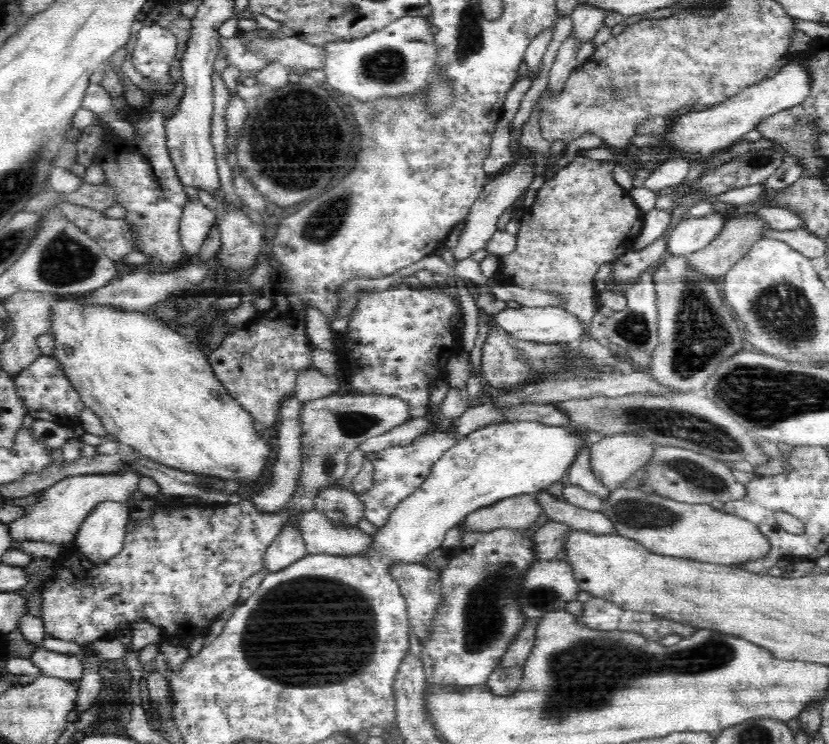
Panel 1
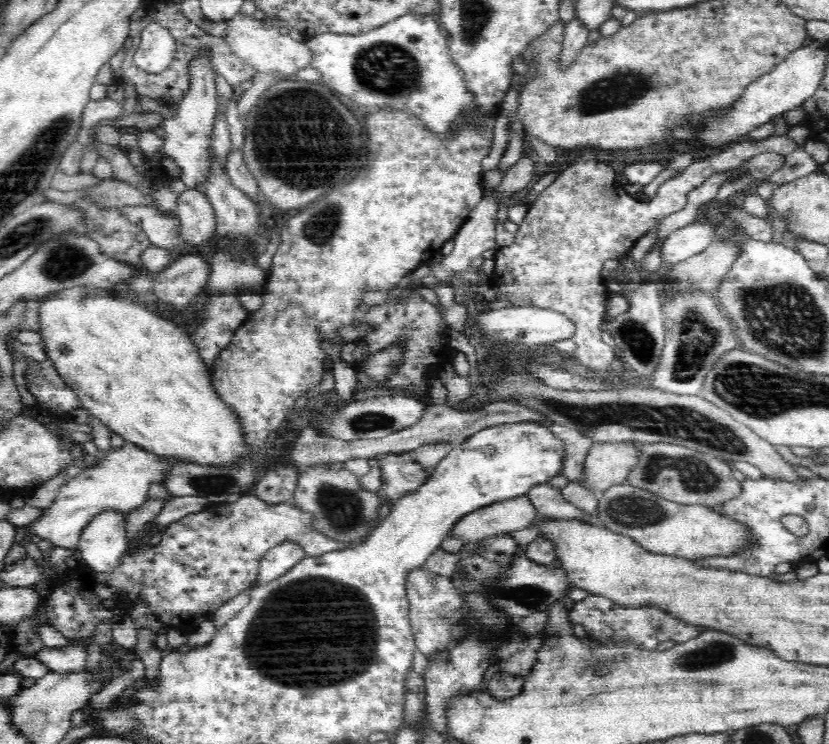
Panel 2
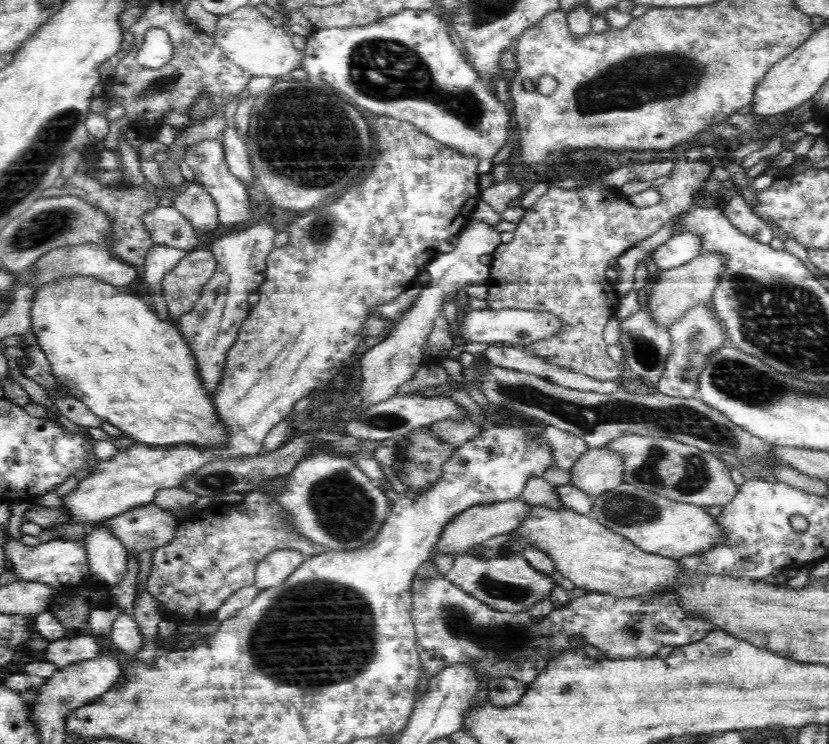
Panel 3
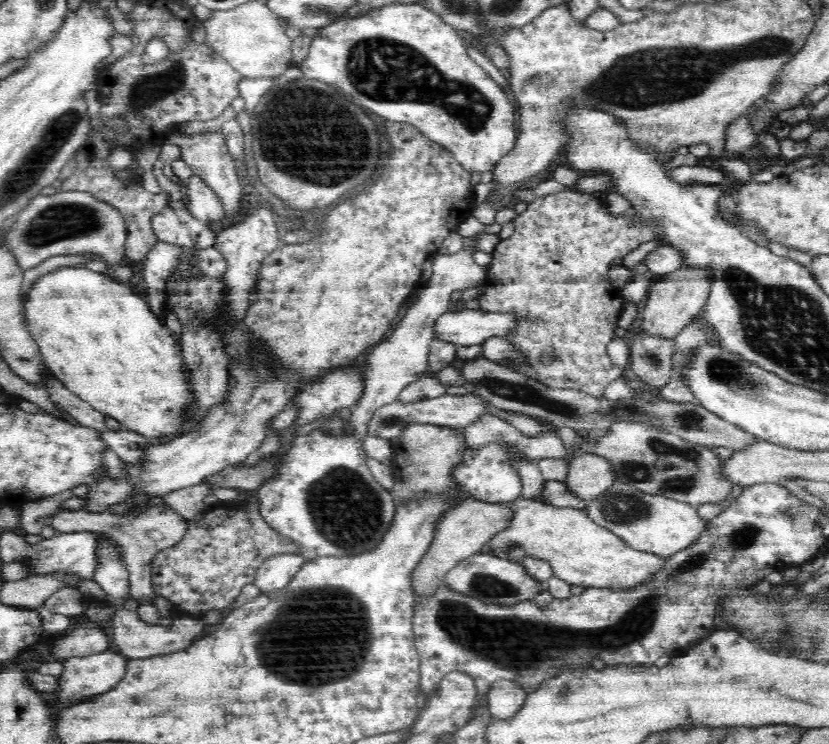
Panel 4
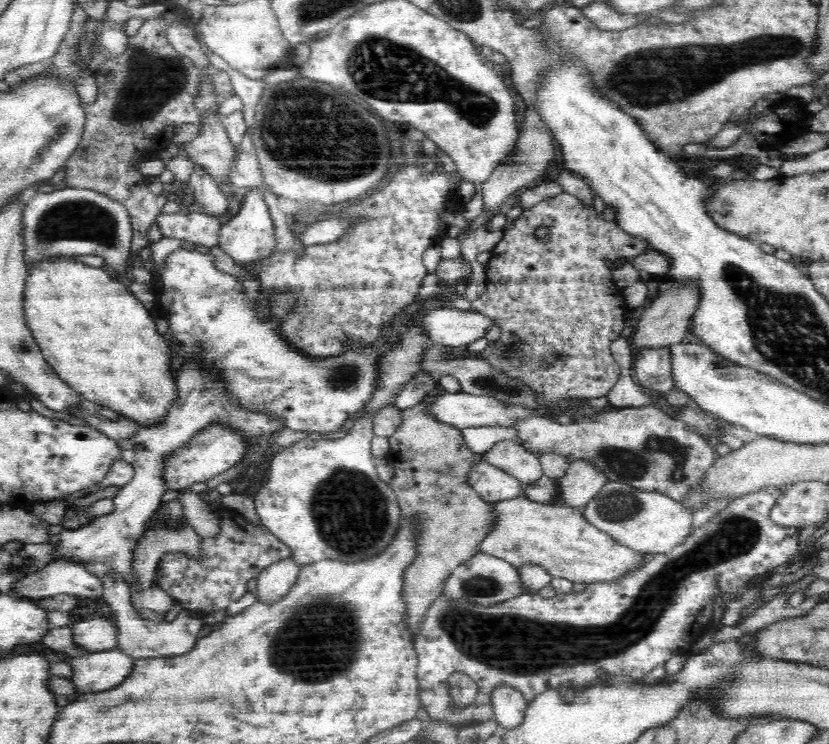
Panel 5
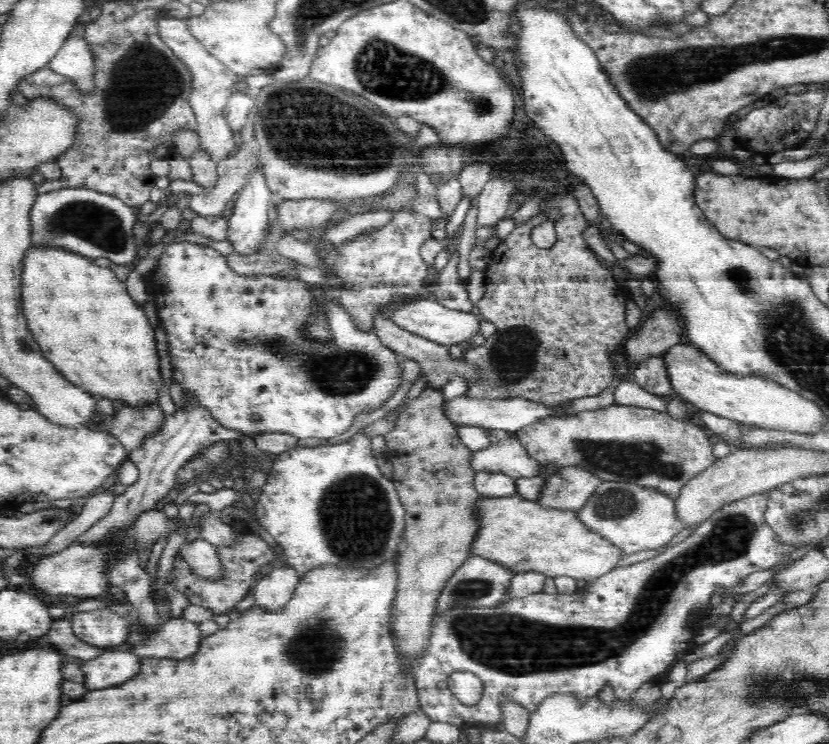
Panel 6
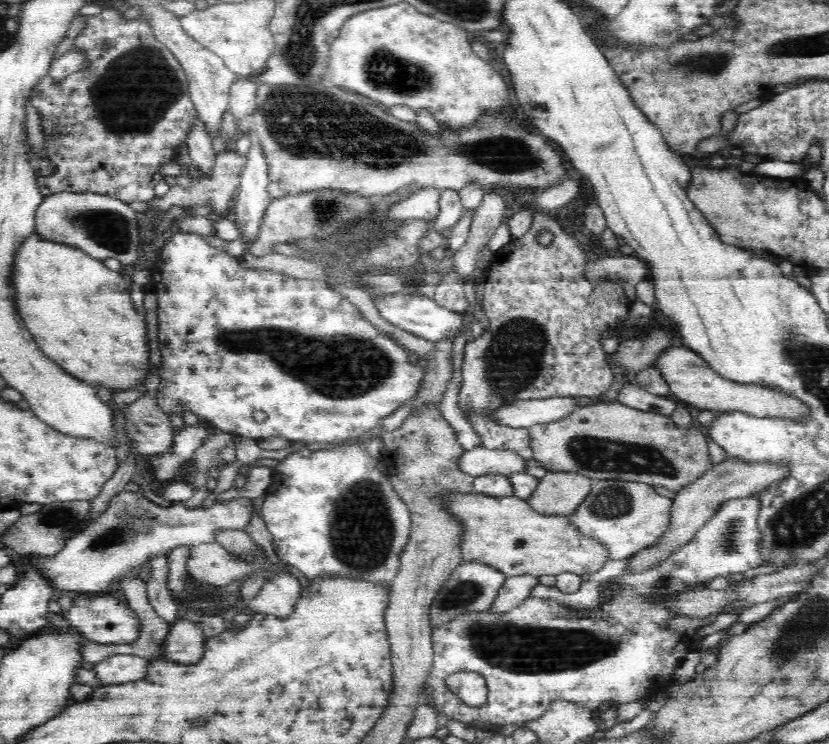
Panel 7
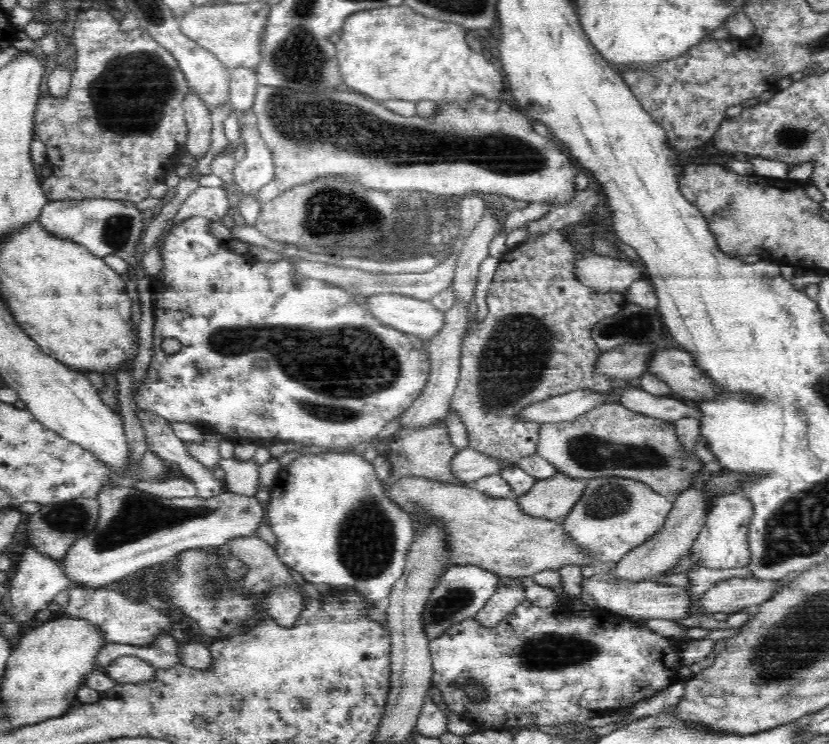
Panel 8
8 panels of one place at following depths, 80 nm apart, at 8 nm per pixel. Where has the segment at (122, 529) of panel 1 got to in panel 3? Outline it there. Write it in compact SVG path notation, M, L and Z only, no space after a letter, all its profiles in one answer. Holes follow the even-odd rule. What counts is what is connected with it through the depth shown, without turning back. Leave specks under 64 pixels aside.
M103 524L88 531L84 538L88 554L89 571L92 576L117 587L127 574L129 554L124 544L118 540Z

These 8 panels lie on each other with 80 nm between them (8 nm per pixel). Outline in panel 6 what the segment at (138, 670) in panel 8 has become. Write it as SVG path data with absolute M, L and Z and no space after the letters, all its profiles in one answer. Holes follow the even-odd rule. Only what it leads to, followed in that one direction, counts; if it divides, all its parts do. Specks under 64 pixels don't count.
M116 648L116 652L104 652L80 666L85 673L83 684L89 691L123 684L138 674L140 660L130 650Z

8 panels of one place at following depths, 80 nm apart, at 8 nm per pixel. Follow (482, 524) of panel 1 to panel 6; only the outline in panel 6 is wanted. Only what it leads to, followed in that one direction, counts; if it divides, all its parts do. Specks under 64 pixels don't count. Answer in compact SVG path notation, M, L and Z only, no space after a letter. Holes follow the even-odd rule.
M428 386L424 389L420 396L413 400L407 409L399 416L399 419L396 421L394 428L387 432L383 437L386 441L386 450L384 451L383 458L390 461L392 464L392 479L395 489L397 490L400 502L404 509L406 509L406 526L404 532L404 543L403 549L401 550L399 557L399 566L397 568L397 596L395 598L395 607L393 608L393 623L392 623L392 632L394 632L394 637L398 641L398 651L406 657L410 657L414 661L414 668L412 671L416 671L417 658L421 653L421 650L426 646L428 636L431 628L431 620L434 618L437 609L438 597L441 595L441 592L446 587L448 580L456 573L456 570L466 562L470 557L470 551L473 548L473 544L477 540L478 532L482 528L482 523L480 523L480 495L478 491L473 486L474 472L470 468L470 457L473 455L473 451L470 450L467 446L462 444L462 441L457 433L457 426L450 422L450 419L446 418L446 415L443 414L441 406L443 404L443 391L441 389L433 389Z

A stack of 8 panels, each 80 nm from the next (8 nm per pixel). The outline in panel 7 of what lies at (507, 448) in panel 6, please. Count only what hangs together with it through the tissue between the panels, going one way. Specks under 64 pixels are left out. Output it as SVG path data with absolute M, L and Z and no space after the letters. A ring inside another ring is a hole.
M480 446L465 450L457 462L458 468L468 476L484 474L510 476L524 470L526 458L518 456L510 448L482 448Z

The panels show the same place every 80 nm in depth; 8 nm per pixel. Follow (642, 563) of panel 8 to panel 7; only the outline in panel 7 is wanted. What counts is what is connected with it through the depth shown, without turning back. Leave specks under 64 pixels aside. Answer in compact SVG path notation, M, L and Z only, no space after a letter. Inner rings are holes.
M734 458L734 460L724 460L713 465L710 470L701 473L698 480L694 480L692 484L686 485L676 493L669 516L669 530L661 536L662 540L658 540L658 544L636 552L626 566L626 573L642 573L643 570L654 569L655 564L663 562L663 558L670 557L671 553L676 553L688 541L692 541L695 532L698 532L698 529L717 513L722 503L732 499L756 496L757 492L781 482L788 475L788 464L774 464L773 461L746 461Z

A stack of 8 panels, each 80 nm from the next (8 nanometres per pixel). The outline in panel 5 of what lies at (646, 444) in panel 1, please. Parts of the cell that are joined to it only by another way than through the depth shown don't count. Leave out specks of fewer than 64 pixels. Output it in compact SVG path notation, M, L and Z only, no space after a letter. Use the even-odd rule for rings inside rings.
M574 460L568 465L566 474L553 481L558 489L556 505L582 508L610 480L596 470L589 460Z

